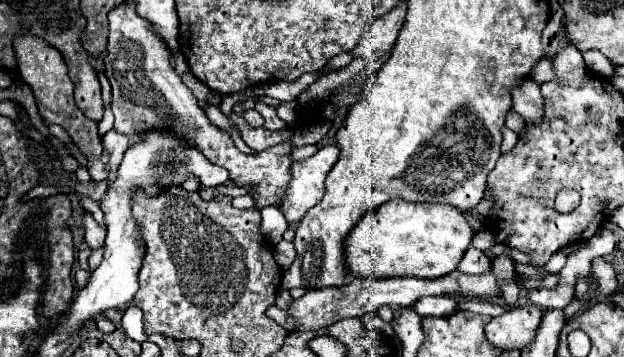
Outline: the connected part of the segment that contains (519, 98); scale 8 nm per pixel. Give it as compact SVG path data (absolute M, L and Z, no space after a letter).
M532 79L524 81L512 91L512 109L522 115L528 125L538 125L544 117L544 99L540 93L540 85Z

